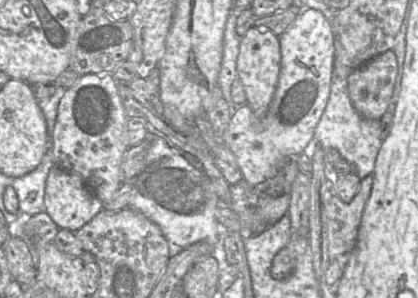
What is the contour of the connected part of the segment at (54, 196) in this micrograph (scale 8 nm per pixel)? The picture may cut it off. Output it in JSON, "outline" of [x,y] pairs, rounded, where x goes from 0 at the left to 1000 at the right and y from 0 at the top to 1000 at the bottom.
{"outline":[[[129,554],[108,628],[108,711],[141,768],[182,779],[249,698],[249,681],[182,581]]]}

